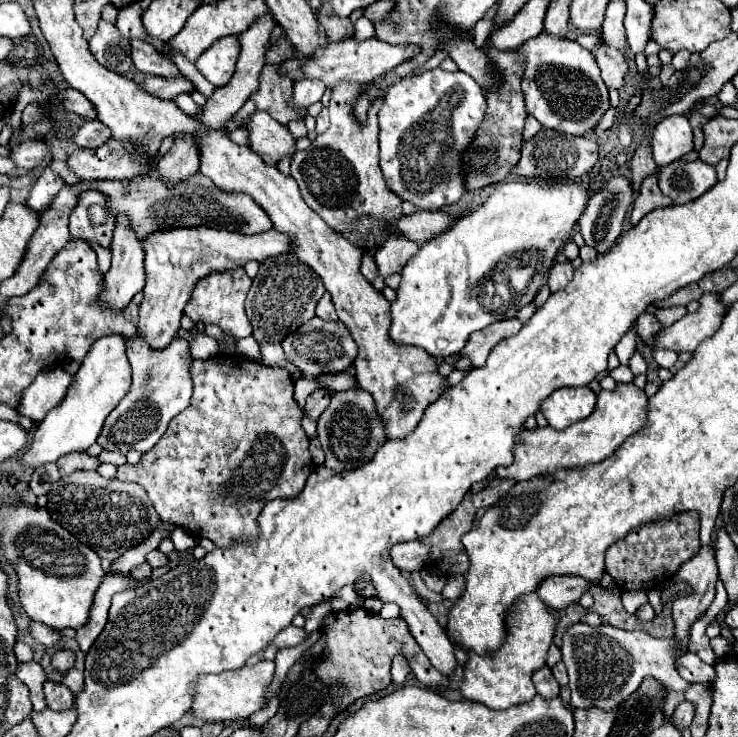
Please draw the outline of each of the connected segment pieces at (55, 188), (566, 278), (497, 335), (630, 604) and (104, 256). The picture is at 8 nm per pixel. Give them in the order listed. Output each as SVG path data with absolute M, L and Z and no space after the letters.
M46 166L44 172L40 174L40 178L36 180L36 184L32 186L32 192L30 192L26 204L28 204L32 210L40 212L40 210L44 210L44 208L52 202L52 198L54 198L64 186L66 186L66 182L64 182L58 174L54 174L54 172L50 170L50 166Z
M562 262L562 264L554 264L550 274L548 274L548 286L552 292L558 292L562 290L570 280L572 280L572 274L574 274L574 268L570 262Z
M512 318L512 320L502 320L502 322L498 322L498 324L492 324L492 326L488 326L488 328L480 330L480 334L472 334L472 338L468 340L468 346L464 346L464 350L462 350L460 354L462 354L462 356L468 356L474 368L484 366L490 350L492 350L498 342L514 336L522 326L524 326L524 324L518 322L516 318Z
M622 592L622 604L628 614L634 614L646 600L646 592Z
M88 242L88 244L92 246L92 250L94 250L94 252L96 252L96 256L98 256L98 270L100 270L102 274L106 274L106 272L108 272L108 268L110 268L110 258L112 258L110 248L98 246L96 242Z

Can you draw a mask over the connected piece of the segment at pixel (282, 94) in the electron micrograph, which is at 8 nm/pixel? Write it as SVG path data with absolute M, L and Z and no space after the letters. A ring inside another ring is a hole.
M266 66L260 74L260 88L252 94L258 110L266 110L280 124L288 124L290 120L300 120L306 114L296 114L290 110L288 98L292 94L292 80L278 74L278 66Z

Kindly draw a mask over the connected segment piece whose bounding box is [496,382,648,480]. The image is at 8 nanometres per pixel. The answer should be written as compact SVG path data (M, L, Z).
M632 382L630 384L616 384L614 390L600 390L598 394L598 404L594 408L594 412L586 418L580 420L572 426L568 426L566 430L558 432L552 426L544 426L544 428L534 428L534 436L526 434L522 438L522 442L518 442L514 446L514 464L510 466L500 466L500 470L496 470L496 476L500 478L516 478L516 480L528 480L532 476L538 474L546 474L546 472L554 472L556 468L574 468L574 466L584 466L584 464L596 464L602 462L604 458L608 458L628 436L640 432L646 424L646 416L648 416L648 396L644 390L636 388Z

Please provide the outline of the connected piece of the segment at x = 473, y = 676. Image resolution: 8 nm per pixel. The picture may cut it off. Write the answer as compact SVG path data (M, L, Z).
M534 592L520 596L506 620L506 638L498 650L486 652L484 656L468 650L468 662L464 664L464 680L460 686L466 700L480 702L492 710L508 710L512 706L530 702L530 698L536 696L536 688L530 678L536 668L546 664L546 652L556 624L552 610L544 606Z

